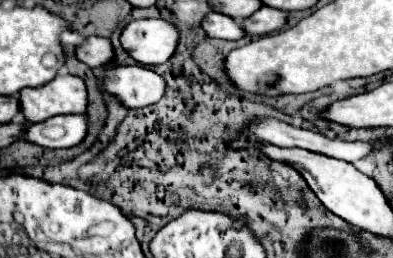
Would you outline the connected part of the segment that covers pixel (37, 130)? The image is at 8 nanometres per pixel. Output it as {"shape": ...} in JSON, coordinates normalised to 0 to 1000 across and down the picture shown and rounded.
{"shape":[[[209,442],[137,450],[97,481],[71,481],[61,496],[56,543],[71,543],[76,558],[127,581],[183,574],[214,543],[214,512],[219,512],[219,465]]]}

